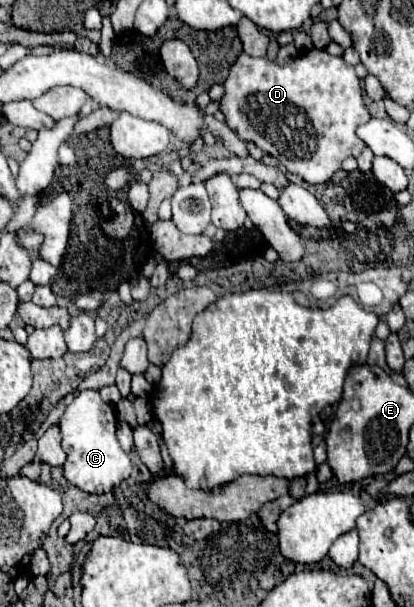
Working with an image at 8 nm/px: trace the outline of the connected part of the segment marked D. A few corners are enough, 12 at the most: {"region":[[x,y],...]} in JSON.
{"region":[[240,53],[226,125],[324,185],[366,143],[354,67]]}

